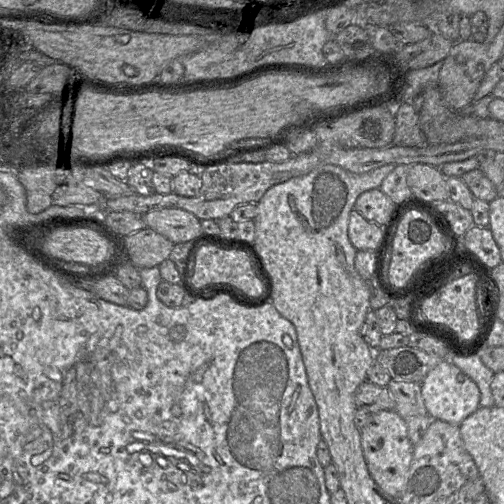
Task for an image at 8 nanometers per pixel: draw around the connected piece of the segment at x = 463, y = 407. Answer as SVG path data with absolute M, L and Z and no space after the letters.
M449 358L443 359L421 382L425 408L432 419L439 419L459 426L461 422L480 407L480 390L477 384Z

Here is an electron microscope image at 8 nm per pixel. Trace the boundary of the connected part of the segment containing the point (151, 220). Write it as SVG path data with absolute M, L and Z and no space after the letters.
M162 209L143 214L147 228L167 238L173 244L192 241L203 232L201 221L182 209Z

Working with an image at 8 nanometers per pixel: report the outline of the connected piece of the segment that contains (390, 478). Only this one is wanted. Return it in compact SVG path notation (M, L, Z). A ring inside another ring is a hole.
M394 409L381 410L371 413L360 432L364 458L372 479L384 493L400 499L406 486L414 446L408 437L406 421Z

